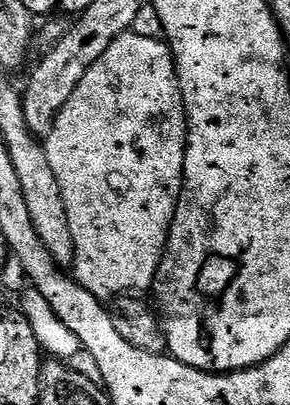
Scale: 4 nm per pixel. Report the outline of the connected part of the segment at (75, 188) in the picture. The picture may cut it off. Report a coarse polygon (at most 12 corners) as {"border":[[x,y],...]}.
{"border":[[112,41],[45,136],[73,278],[154,286],[182,196],[169,43]]}

